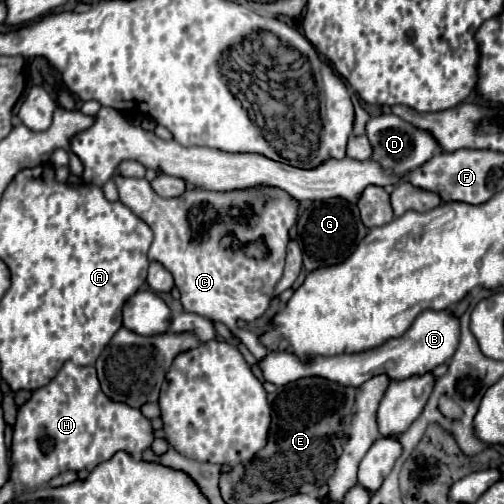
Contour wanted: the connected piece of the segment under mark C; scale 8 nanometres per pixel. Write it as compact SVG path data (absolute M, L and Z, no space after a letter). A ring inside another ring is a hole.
M114 173L114 181L120 201L154 231L148 259L162 263L172 273L184 311L224 323L228 329L234 329L235 336L243 338L239 340L257 360L265 357L267 350L260 345L259 338L245 336L256 335L256 332L240 329L236 321L254 321L268 309L274 285L282 277L286 245L290 239L290 227L296 221L298 201L274 187L254 187L228 193L188 189L182 197L164 199L154 193L146 179L126 179ZM228 231L236 233L240 241L256 241L264 235L270 257L250 259L232 249L220 249L220 237Z

